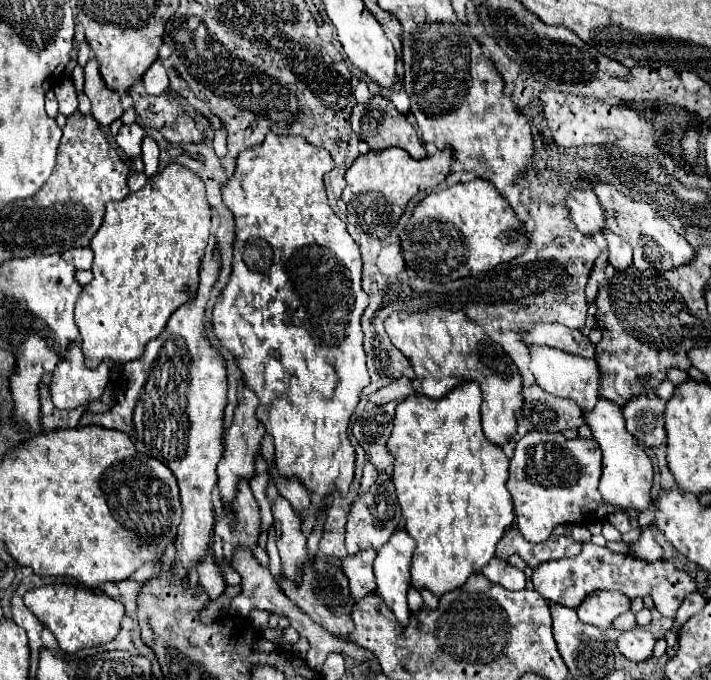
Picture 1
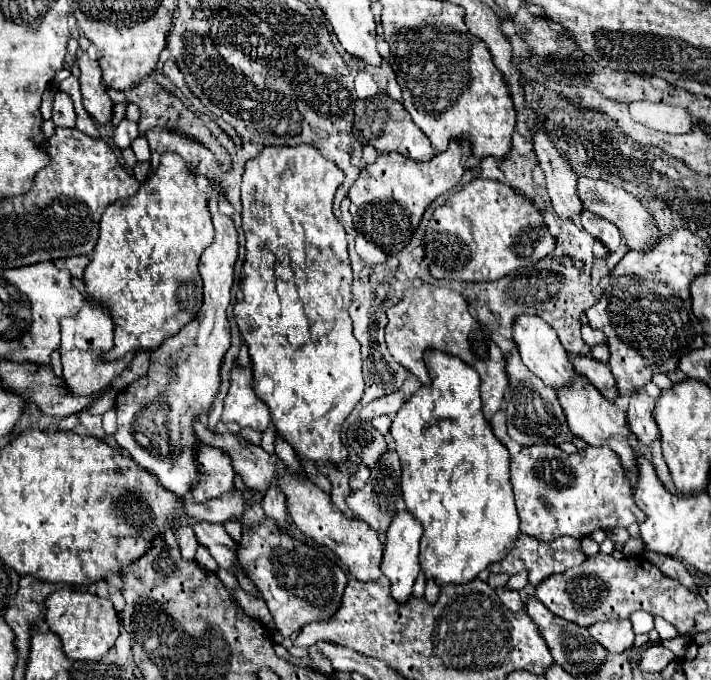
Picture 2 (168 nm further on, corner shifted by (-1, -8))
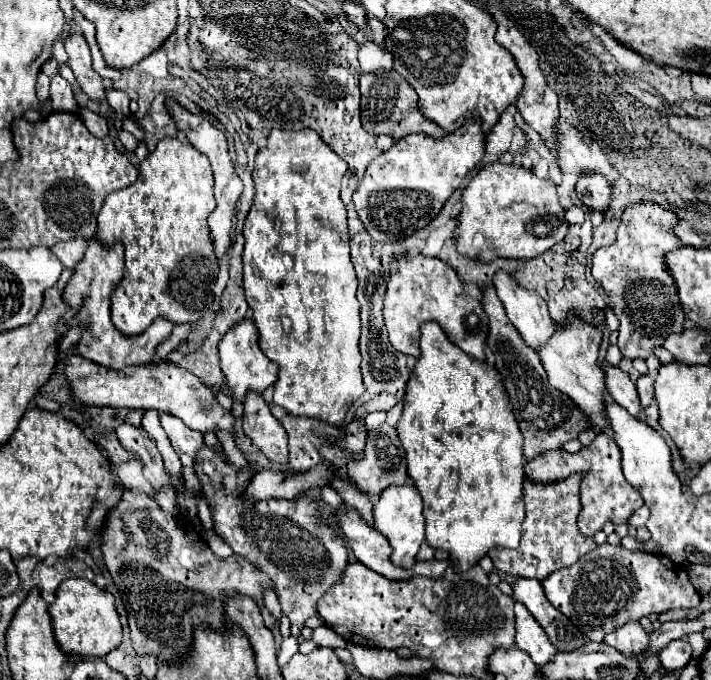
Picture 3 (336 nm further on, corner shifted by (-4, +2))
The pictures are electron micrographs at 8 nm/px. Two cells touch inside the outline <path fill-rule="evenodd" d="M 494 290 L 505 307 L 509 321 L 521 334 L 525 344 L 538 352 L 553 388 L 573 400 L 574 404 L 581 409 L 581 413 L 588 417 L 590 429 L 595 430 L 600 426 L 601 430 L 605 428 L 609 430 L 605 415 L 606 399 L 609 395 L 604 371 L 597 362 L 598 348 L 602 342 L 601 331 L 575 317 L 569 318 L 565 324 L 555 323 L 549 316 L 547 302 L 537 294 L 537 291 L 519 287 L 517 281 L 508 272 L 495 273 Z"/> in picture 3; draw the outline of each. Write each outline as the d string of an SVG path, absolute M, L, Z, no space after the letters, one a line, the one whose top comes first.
M498 271L494 275L494 290L497 297L505 307L505 312L513 327L518 330L527 346L538 352L544 344L558 332L559 324L549 316L548 304L537 294L537 291L529 291L517 285L517 281L508 272Z
M569 318L567 323L559 324L558 332L555 332L547 344L538 351L542 366L545 367L549 382L553 388L563 392L573 400L574 404L581 409L581 413L588 417L590 429L597 426L601 430L608 429L609 423L605 415L606 399L609 398L606 388L604 371L597 362L598 348L602 342L602 334L598 328L586 324L582 319Z

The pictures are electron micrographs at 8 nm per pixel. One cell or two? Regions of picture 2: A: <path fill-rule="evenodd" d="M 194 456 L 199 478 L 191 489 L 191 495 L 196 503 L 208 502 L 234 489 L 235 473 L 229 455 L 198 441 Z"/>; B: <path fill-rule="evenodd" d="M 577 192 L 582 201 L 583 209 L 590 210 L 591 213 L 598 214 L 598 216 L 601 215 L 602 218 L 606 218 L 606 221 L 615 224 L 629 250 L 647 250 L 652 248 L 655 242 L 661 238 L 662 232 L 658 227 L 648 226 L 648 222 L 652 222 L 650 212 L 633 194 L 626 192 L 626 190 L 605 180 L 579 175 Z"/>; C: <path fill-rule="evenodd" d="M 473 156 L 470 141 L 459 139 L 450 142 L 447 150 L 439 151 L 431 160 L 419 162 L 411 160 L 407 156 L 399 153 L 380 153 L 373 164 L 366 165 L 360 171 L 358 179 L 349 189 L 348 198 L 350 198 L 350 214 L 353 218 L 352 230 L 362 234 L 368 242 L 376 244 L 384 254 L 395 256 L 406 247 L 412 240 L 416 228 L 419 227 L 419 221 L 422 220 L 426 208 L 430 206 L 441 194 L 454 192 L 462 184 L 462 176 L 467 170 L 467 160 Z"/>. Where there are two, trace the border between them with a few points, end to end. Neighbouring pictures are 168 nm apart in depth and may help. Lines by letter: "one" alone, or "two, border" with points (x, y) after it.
A: one
B: one
C: one

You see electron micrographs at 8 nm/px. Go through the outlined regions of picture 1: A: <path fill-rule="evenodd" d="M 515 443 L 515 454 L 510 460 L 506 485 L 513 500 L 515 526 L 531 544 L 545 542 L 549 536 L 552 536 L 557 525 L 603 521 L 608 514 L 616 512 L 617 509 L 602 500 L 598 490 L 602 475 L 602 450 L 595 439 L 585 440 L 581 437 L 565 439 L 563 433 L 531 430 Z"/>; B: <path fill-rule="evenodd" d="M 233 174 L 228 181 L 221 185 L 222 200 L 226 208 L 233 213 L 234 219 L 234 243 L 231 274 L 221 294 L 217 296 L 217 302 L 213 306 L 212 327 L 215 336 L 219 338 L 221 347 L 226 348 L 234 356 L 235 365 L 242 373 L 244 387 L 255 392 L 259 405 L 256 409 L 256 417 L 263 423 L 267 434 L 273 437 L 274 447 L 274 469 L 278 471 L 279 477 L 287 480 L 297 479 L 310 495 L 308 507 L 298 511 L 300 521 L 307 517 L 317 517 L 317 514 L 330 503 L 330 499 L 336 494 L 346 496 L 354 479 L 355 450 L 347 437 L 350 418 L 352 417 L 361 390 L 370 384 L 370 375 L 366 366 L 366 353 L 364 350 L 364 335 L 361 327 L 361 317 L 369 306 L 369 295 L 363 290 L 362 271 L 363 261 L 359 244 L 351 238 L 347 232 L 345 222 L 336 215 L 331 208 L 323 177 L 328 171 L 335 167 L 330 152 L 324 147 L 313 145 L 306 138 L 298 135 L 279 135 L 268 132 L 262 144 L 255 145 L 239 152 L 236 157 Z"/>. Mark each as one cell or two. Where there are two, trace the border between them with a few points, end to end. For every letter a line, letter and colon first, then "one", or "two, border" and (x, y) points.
A: one
B: one

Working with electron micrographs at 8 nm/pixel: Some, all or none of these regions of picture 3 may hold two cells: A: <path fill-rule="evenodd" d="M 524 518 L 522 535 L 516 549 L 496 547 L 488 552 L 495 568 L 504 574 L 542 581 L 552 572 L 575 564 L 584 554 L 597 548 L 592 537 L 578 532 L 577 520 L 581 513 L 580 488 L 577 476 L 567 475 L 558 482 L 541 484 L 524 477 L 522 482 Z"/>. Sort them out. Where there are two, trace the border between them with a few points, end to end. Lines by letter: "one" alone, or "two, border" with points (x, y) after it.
A: one

